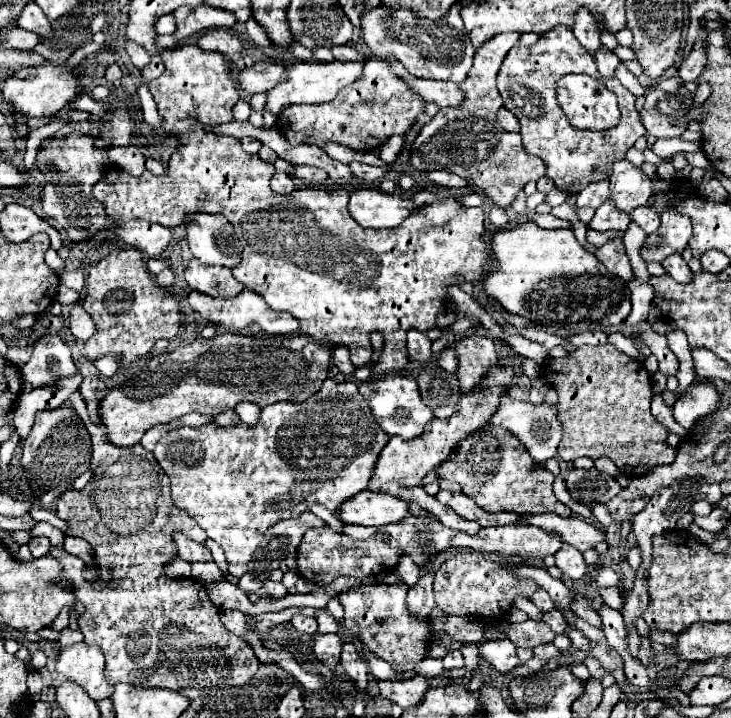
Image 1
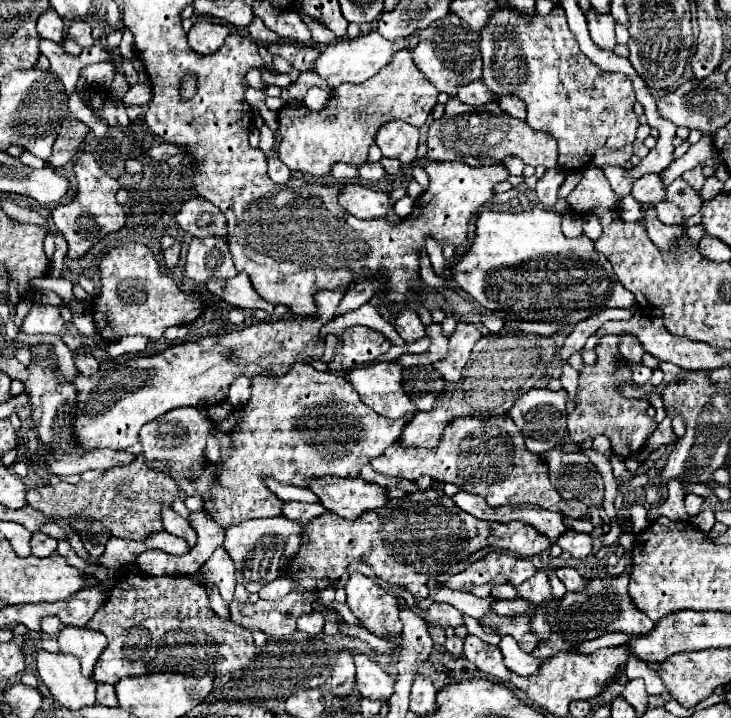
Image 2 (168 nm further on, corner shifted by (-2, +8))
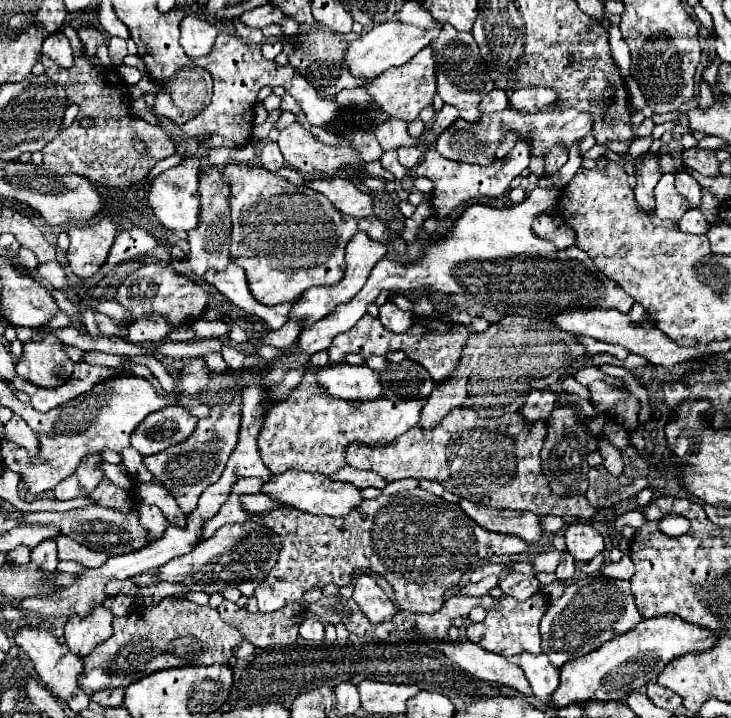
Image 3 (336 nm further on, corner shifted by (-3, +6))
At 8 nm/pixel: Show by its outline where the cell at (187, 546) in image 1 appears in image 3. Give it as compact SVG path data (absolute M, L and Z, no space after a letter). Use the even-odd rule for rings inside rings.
M138 483L136 497L138 497L140 503L158 505L170 525L186 527L186 517L182 517L174 497L170 497L170 493L160 483Z

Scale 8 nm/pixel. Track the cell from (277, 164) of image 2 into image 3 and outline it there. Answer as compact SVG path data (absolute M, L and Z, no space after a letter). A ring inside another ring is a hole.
M268 143L268 145L262 149L260 159L262 159L262 165L264 165L268 171L272 171L272 173L276 173L278 169L284 167L284 157L282 157L282 153L280 153L280 149L278 149L276 143Z

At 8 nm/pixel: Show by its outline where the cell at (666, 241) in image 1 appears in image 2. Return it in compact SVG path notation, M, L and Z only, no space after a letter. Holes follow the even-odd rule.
M681 177L667 187L667 201L673 201L677 207L681 207L685 217L691 217L701 209L699 193Z

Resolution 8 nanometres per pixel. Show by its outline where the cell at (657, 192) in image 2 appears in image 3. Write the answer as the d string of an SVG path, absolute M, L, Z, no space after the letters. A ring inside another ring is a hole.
M672 173L662 175L662 179L654 187L654 199L656 199L656 215L660 219L676 221L688 209L686 201L682 201L682 197L674 189L674 175Z

